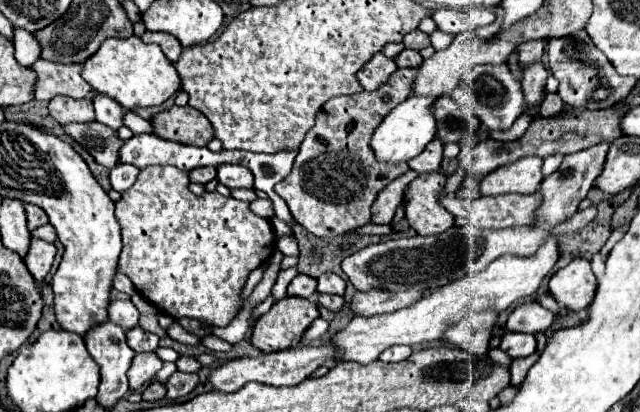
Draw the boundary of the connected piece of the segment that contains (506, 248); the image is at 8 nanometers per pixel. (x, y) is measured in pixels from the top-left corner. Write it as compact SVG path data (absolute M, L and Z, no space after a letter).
M596 144L592 148L568 154L560 164L558 172L546 176L540 184L542 202L536 208L536 218L528 226L514 226L502 230L482 230L478 238L468 238L462 234L458 226L452 226L444 234L436 236L412 236L412 238L398 238L388 240L382 244L366 246L352 256L342 260L342 270L350 278L356 290L370 292L370 290L390 290L390 292L404 292L404 290L434 290L444 286L460 276L482 272L492 260L502 254L514 256L532 256L550 236L552 230L568 220L578 208L578 204L586 198L588 190L594 186L596 176L600 174L600 166L604 164L604 154L608 152L608 144Z

